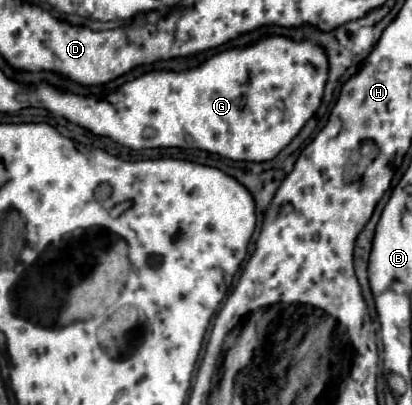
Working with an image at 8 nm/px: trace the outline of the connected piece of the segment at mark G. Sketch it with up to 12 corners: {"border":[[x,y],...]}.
{"border":[[283,35],[51,113],[131,149],[269,161],[329,59]]}

